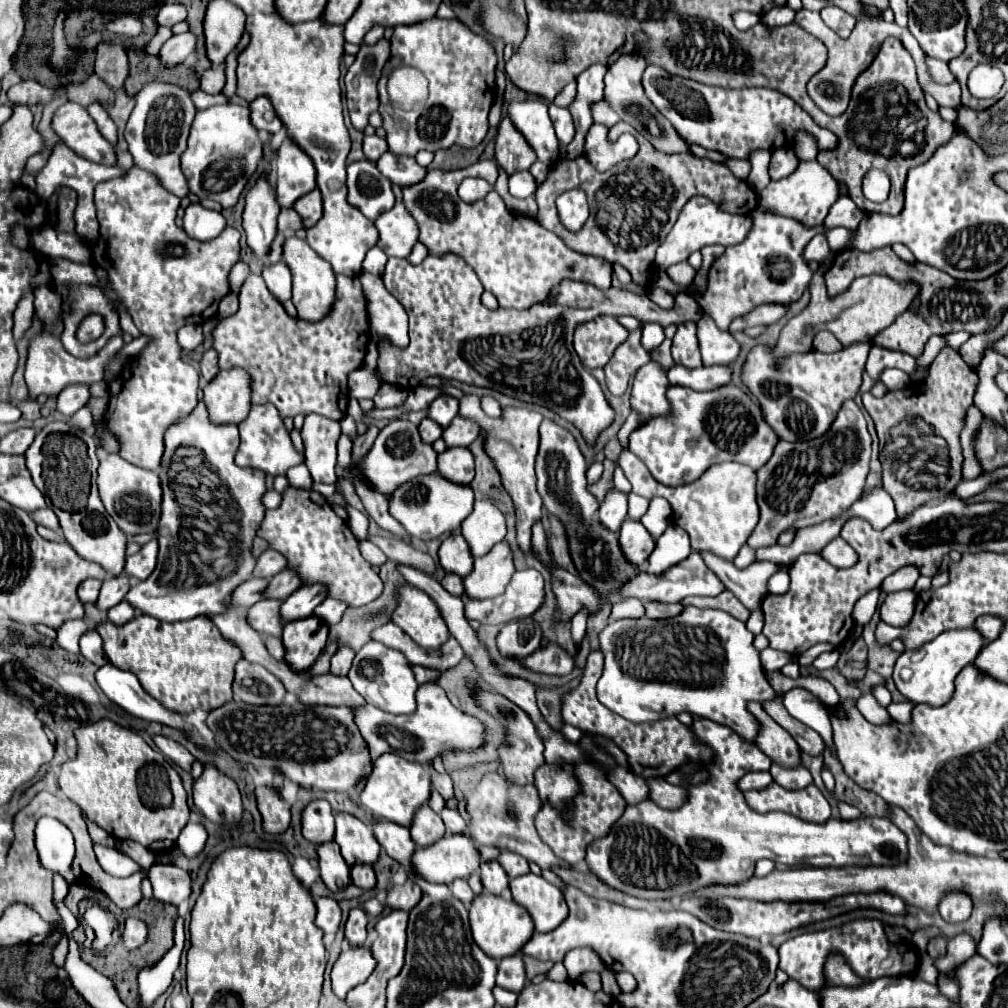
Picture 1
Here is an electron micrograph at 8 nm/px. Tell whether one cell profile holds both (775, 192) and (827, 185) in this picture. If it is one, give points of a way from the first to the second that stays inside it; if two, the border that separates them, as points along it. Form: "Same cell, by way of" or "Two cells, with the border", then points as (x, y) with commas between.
Same cell, by way of (827, 186)

